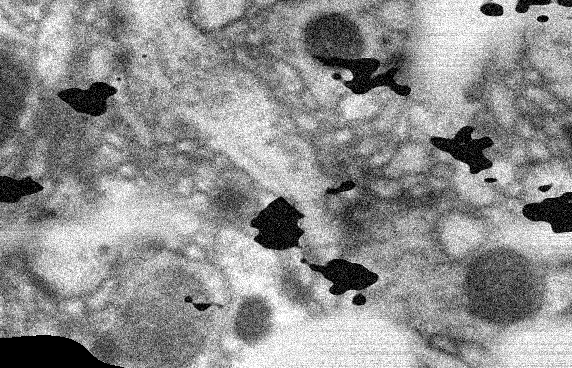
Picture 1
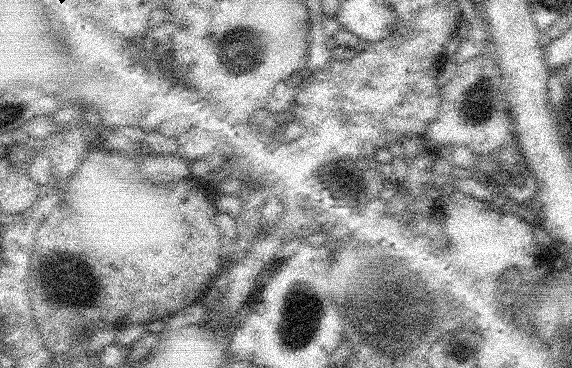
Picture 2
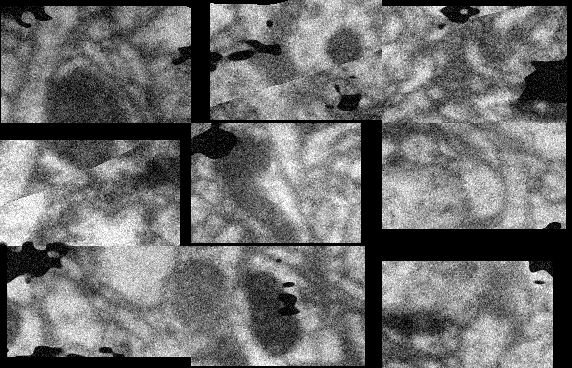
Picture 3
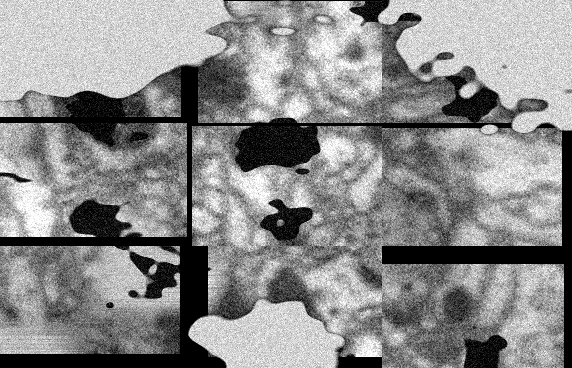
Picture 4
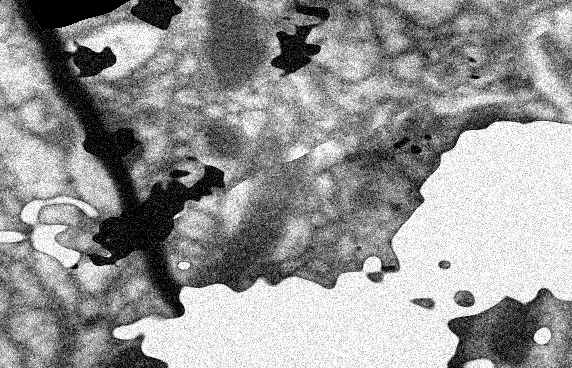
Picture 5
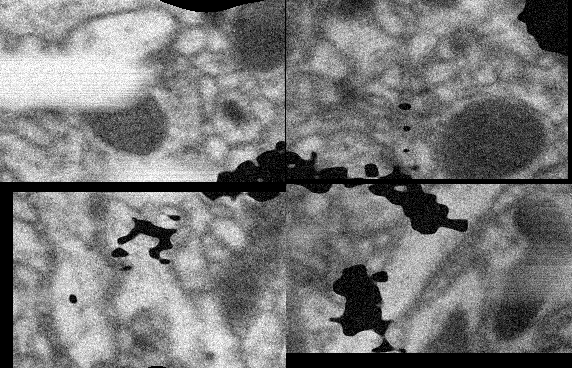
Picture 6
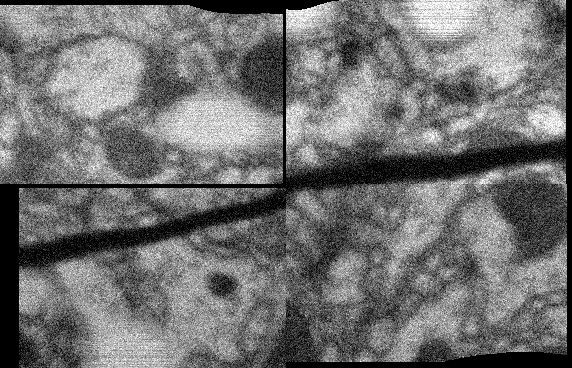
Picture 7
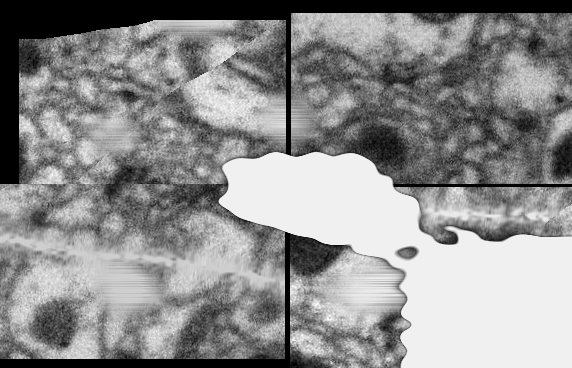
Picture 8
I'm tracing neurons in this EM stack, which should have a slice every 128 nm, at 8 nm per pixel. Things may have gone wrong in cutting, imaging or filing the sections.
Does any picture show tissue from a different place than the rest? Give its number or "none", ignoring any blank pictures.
none

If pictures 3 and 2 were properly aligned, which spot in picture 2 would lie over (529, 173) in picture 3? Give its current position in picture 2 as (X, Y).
(45, 189)

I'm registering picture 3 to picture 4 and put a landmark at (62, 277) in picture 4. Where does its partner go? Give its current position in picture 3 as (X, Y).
(98, 273)

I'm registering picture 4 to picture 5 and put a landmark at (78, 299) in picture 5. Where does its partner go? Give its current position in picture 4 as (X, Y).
(38, 301)

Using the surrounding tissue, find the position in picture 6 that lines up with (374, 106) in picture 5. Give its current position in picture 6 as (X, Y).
(392, 89)

